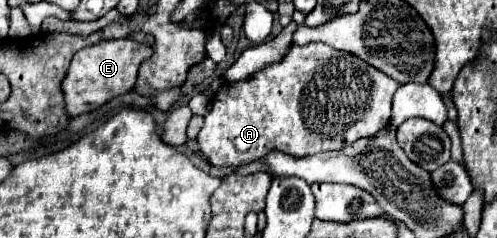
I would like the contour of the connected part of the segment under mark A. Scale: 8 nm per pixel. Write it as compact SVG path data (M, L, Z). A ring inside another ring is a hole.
M293 43L279 63L257 71L245 81L221 85L211 101L209 113L203 117L205 123L197 135L197 143L207 161L217 167L253 163L273 149L293 157L307 157L321 151L341 149L361 137L371 137L389 125L391 101L397 87L401 87L401 83L355 55L331 49L325 43L309 43L303 47Z

